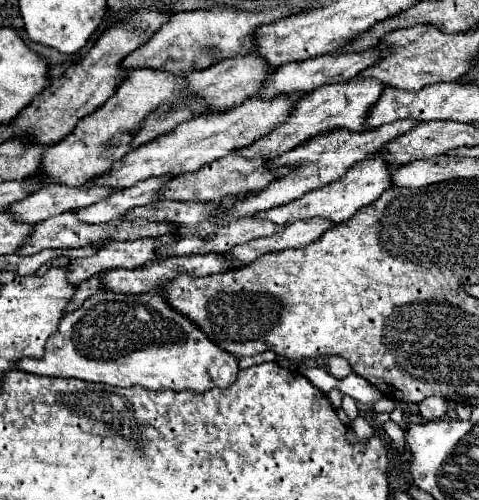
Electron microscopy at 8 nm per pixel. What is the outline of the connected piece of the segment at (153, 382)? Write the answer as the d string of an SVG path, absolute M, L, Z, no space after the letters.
M100 291L88 297L82 307L72 313L66 313L60 321L60 327L50 335L46 343L46 353L42 359L22 359L16 363L18 369L44 377L74 377L92 383L106 383L114 387L132 387L140 385L144 389L172 389L172 391L194 391L204 393L212 387L230 387L238 375L238 359L228 351L222 351L212 343L206 333L192 319L174 311L168 299L160 293L140 293L124 295L114 291Z

